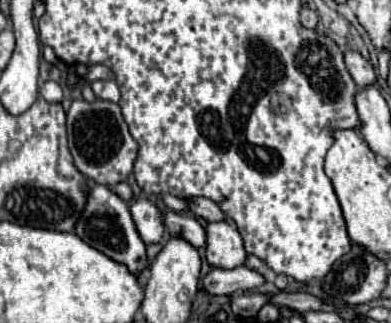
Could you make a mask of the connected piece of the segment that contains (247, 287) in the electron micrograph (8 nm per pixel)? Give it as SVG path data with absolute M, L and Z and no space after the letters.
M239 266L231 270L213 268L203 280L203 288L209 290L211 294L227 296L233 292L251 292L259 288L263 282L265 282L265 276L247 266Z

